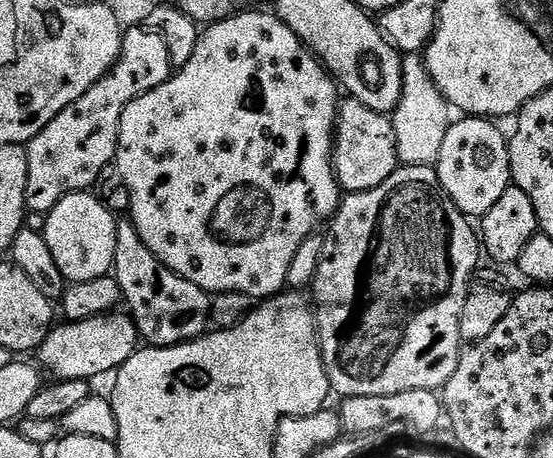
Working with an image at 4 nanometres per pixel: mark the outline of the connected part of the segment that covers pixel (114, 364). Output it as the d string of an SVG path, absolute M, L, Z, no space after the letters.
M112 312L80 322L64 321L47 334L37 351L37 362L52 379L92 380L118 371L140 349L141 339L134 320L126 313Z

